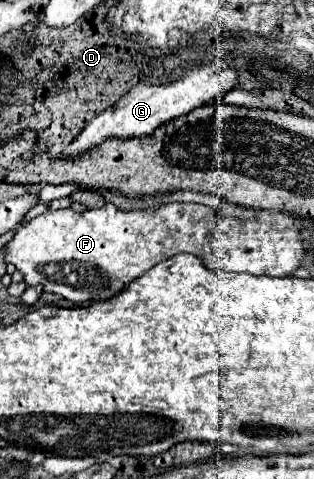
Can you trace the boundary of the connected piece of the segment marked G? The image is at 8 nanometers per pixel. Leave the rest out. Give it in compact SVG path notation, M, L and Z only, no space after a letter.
M216 60L210 66L198 66L198 68L190 68L180 80L172 82L172 84L160 84L160 86L146 86L146 84L138 84L134 86L124 98L120 98L120 102L112 108L108 108L106 112L102 112L100 116L96 116L78 136L80 146L86 146L86 150L96 148L98 144L102 144L108 138L120 138L120 140L128 140L128 138L138 138L138 136L148 136L152 134L160 124L188 114L192 108L198 108L206 102L218 100L222 98L226 92L230 92L236 84L236 70L230 68L224 60Z

